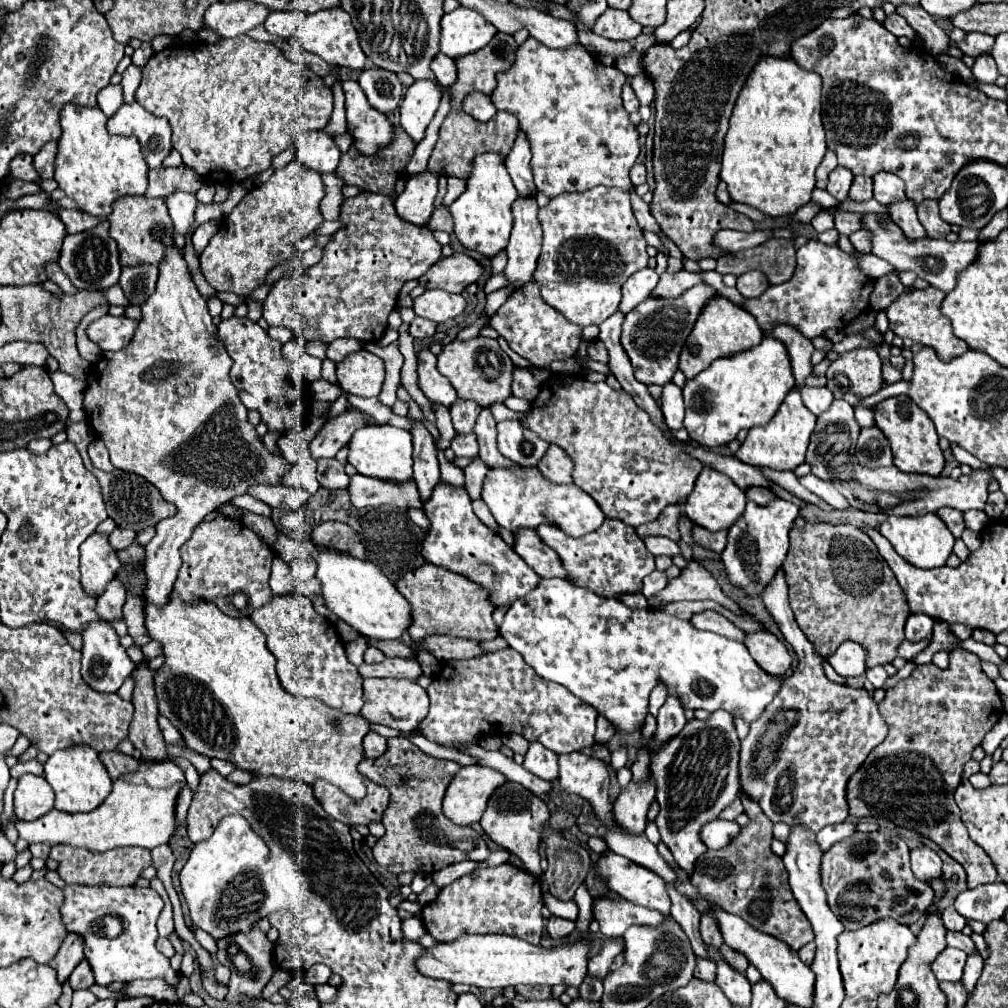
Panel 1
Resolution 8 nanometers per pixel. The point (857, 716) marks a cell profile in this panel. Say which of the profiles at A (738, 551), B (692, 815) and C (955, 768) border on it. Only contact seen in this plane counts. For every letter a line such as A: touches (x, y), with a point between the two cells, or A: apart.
A: touches (770, 580)
B: touches (738, 766)
C: touches (866, 757)

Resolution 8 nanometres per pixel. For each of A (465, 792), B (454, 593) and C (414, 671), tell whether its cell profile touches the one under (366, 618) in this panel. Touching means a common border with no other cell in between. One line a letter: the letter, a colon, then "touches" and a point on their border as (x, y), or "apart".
A: apart
B: touches (408, 604)
C: apart

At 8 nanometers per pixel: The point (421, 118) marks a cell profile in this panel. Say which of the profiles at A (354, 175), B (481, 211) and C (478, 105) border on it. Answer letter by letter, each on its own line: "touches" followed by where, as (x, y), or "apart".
A: touches (407, 133)
B: apart
C: apart

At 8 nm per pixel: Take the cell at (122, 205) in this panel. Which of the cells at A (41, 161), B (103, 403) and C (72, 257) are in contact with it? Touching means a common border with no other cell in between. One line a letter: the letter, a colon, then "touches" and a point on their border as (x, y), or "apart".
A: apart
B: touches (164, 253)
C: touches (114, 240)

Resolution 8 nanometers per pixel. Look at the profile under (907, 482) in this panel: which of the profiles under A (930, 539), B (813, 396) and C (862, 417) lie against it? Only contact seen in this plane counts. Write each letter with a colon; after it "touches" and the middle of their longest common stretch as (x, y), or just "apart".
A: touches (912, 516)
B: touches (826, 409)
C: touches (855, 418)

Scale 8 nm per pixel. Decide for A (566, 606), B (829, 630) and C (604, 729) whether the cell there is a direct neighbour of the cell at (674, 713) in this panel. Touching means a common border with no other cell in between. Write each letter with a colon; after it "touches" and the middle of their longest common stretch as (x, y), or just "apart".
A: touches (678, 698)
B: apart
C: apart

